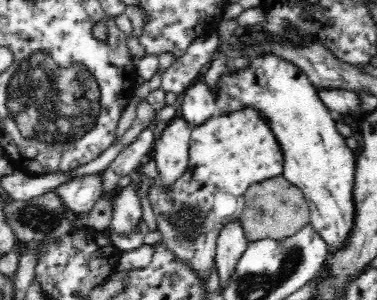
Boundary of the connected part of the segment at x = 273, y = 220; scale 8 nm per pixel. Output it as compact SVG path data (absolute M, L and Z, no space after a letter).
M283 174L250 186L240 216L250 241L264 238L282 239L294 235L311 223L309 205L303 190L291 183Z

